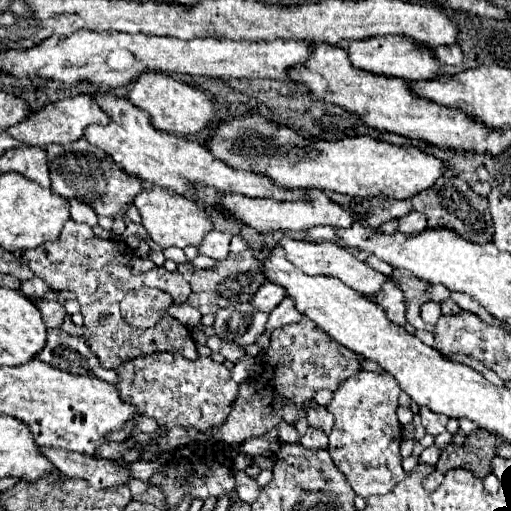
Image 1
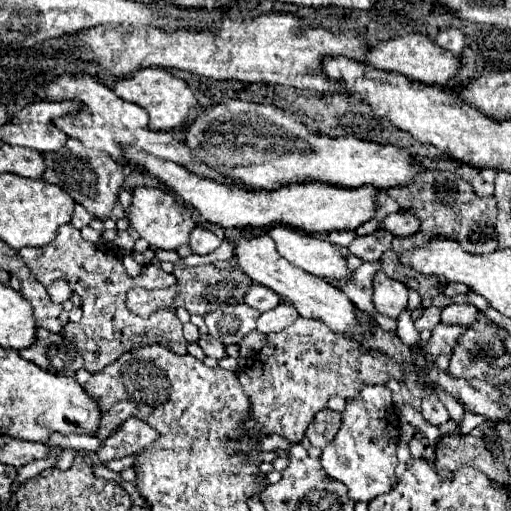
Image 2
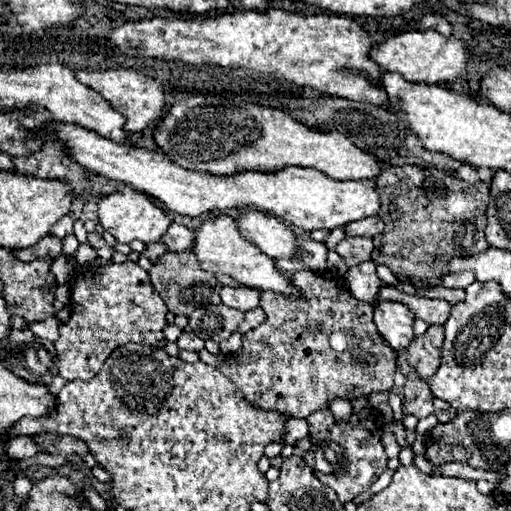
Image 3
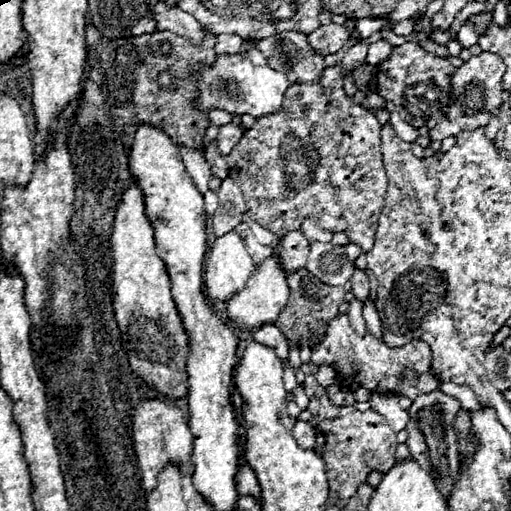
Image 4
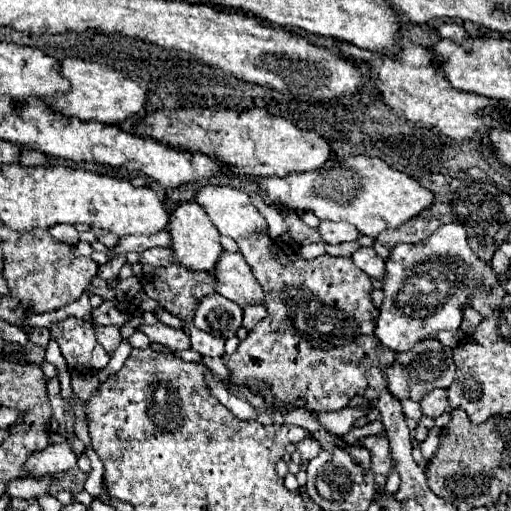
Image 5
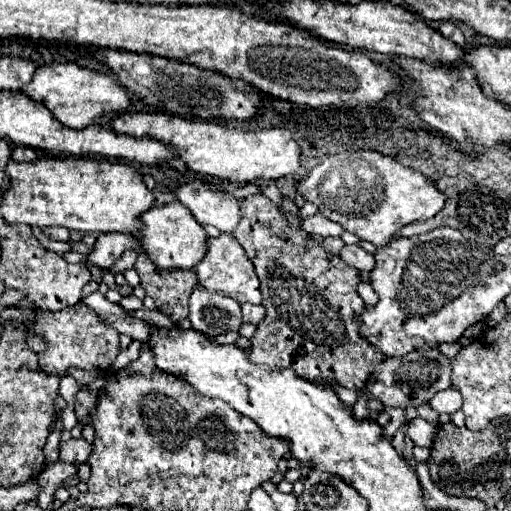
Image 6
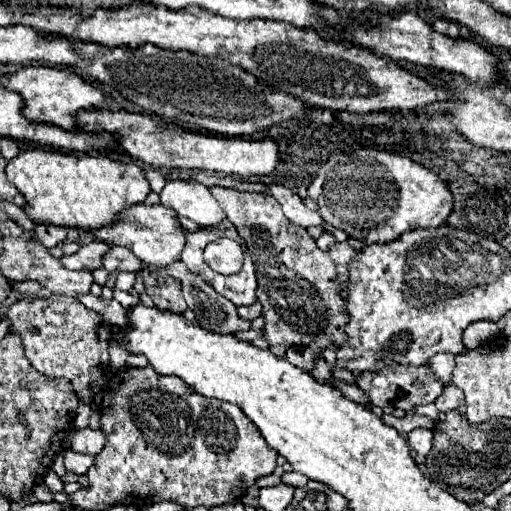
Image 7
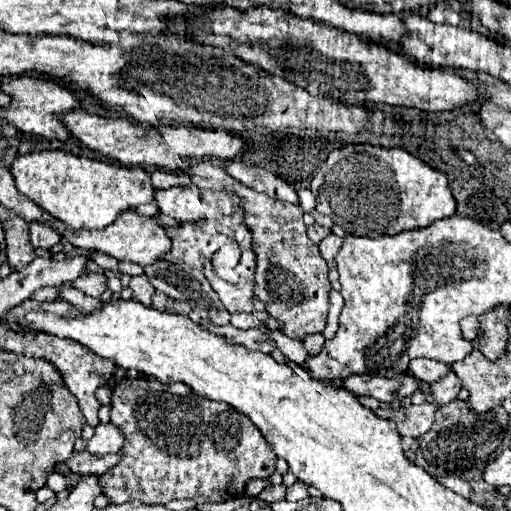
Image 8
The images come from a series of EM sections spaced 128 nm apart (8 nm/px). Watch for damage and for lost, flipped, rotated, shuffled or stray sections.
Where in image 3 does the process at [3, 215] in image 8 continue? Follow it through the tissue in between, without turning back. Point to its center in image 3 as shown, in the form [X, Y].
[22, 281]

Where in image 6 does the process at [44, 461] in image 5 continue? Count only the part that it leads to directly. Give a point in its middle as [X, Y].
[77, 452]

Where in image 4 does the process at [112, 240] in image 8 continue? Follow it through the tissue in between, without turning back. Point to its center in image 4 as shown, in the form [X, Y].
[265, 294]

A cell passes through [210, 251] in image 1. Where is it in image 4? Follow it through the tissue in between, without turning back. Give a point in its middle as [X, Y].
[268, 333]

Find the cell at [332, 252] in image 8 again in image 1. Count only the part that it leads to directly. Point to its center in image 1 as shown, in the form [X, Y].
[391, 299]

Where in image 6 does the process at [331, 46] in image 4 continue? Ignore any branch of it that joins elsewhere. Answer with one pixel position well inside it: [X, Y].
[444, 403]

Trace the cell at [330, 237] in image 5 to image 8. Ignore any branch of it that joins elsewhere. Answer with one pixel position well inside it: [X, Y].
[262, 181]

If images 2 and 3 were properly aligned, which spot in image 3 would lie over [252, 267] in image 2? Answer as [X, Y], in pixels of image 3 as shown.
[239, 265]

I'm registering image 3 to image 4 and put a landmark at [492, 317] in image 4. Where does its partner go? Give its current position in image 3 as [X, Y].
[100, 452]

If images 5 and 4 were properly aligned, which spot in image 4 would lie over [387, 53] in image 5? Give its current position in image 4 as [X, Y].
[18, 210]

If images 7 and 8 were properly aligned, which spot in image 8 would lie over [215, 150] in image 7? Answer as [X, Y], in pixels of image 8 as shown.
[211, 144]

